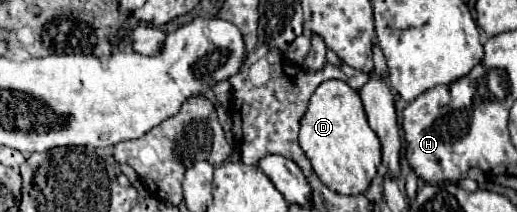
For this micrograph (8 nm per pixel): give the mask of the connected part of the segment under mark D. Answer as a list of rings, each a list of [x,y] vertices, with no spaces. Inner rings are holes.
[[[340,79],[318,85],[300,121],[300,147],[320,181],[336,193],[360,195],[368,189],[380,165],[380,141],[370,129],[358,91]]]

